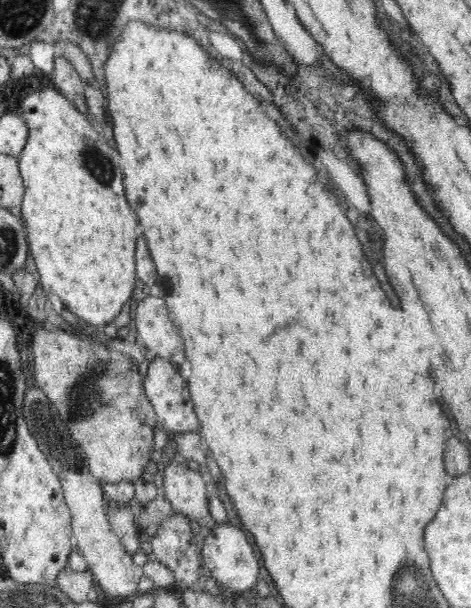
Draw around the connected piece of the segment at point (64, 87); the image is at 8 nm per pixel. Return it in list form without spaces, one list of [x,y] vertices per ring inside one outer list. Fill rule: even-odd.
[[[56,54],[55,70],[51,76],[54,87],[58,89],[82,113],[87,115],[88,106],[85,96],[85,84],[80,75],[64,55]]]

